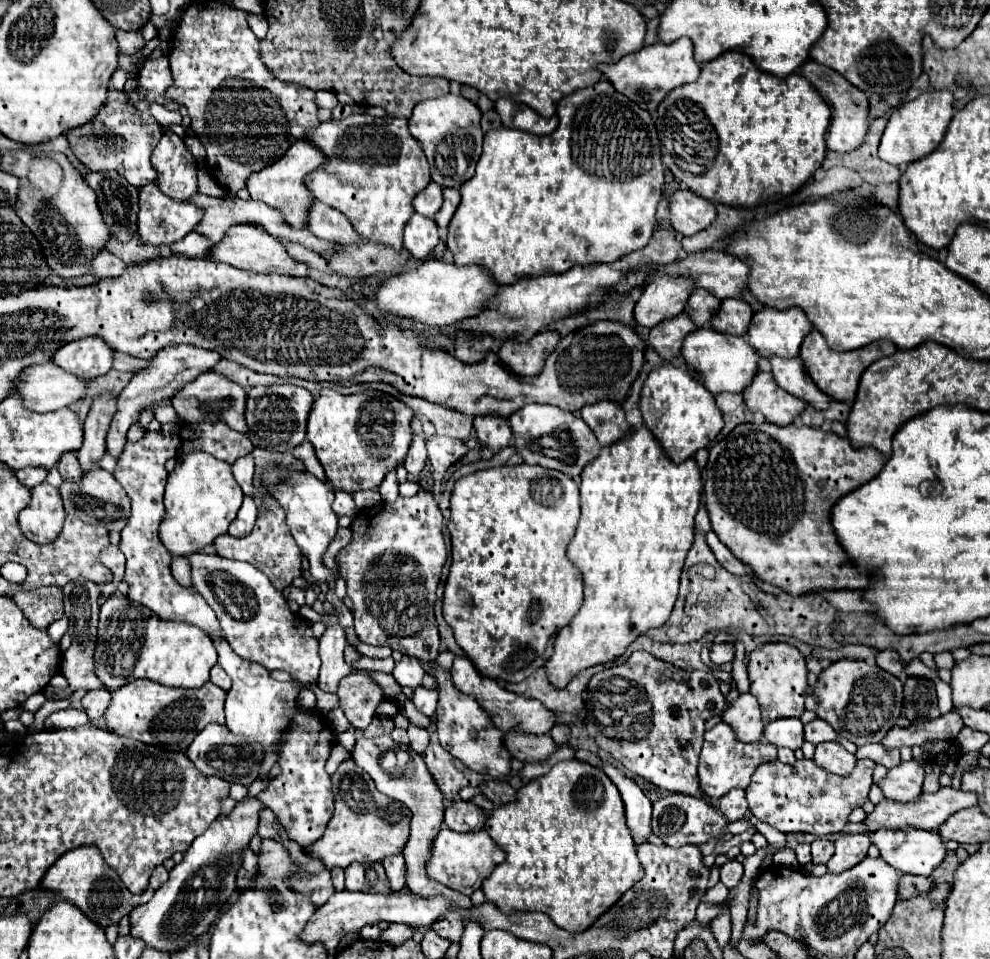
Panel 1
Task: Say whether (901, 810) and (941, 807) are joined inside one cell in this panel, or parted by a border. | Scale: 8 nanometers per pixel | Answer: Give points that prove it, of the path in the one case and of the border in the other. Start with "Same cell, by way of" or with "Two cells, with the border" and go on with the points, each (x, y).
Same cell, by way of (924, 808)

